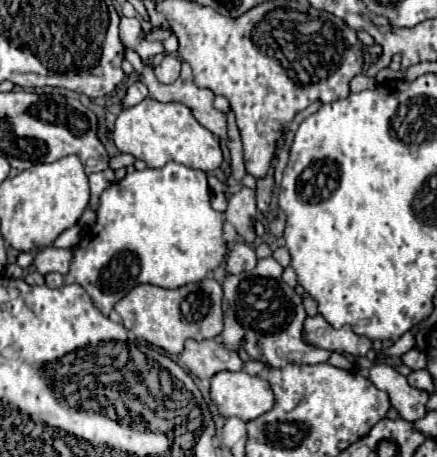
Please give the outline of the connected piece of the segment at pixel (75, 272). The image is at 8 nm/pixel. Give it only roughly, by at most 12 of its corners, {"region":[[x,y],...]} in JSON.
{"region":[[203,171],[127,173],[69,273],[109,315],[139,283],[177,289],[225,257]]}

